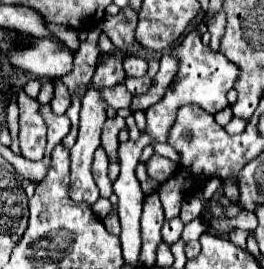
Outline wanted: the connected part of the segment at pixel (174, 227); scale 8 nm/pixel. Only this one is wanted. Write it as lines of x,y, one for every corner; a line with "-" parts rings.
177,217
177,219
171,219
171,221
165,221
163,231
161,231
163,241
165,241
167,245
177,243
177,241
181,239
181,231
183,231
183,223
181,223
179,217

